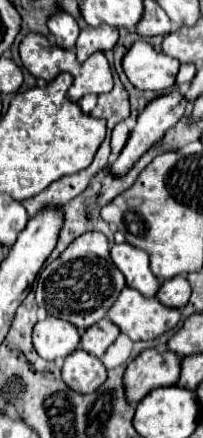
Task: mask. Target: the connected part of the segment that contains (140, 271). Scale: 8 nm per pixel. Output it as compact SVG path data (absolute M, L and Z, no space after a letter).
M114 244L110 252L116 268L124 274L126 284L130 288L136 288L142 296L154 296L160 288L158 278L154 278L150 266L148 266L148 254L140 248L134 248L132 244Z

